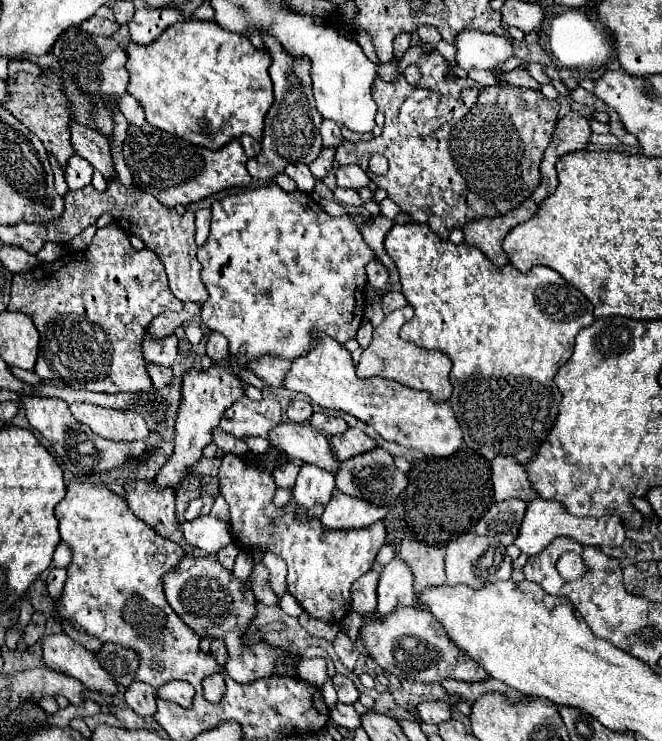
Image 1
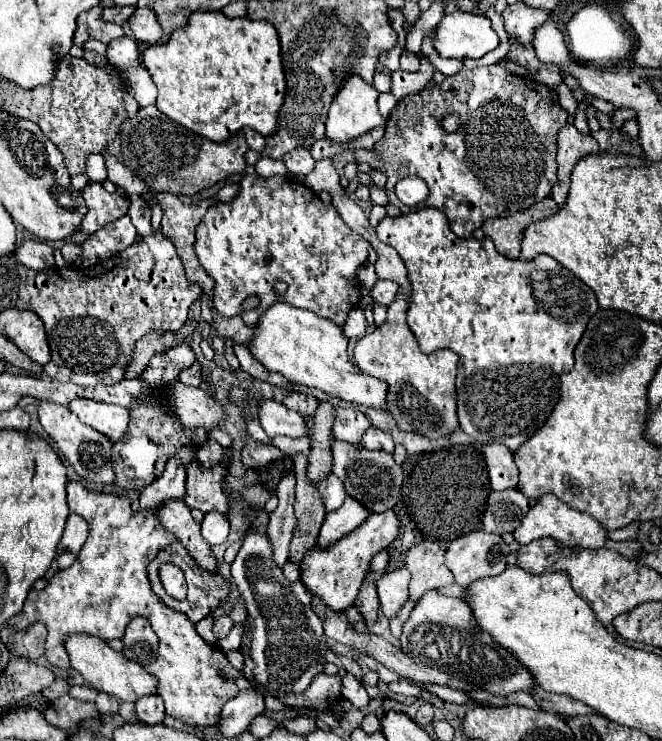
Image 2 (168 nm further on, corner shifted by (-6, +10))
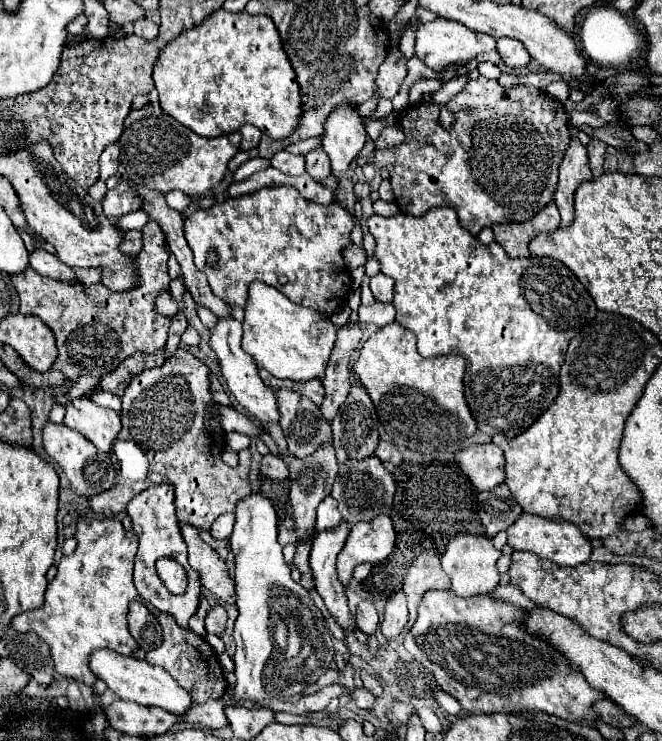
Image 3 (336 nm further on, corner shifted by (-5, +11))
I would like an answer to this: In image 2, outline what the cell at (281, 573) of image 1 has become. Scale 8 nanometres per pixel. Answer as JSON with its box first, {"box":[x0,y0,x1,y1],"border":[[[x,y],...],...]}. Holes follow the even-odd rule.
{"box":[315,474,345,512],"border":[[[327,474],[327,478],[323,478],[323,482],[317,482],[315,484],[319,494],[323,496],[323,502],[325,502],[325,508],[327,512],[331,510],[337,510],[343,500],[345,500],[345,490],[343,490],[343,482],[339,482],[339,478],[335,478],[335,474]]]}

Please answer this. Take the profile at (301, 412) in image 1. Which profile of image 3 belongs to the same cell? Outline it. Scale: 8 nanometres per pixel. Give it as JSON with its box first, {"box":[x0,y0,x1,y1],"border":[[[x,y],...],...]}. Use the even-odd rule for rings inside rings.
{"box":[276,389,332,459],"border":[[[280,389],[276,393],[276,401],[280,411],[280,427],[284,431],[290,455],[302,459],[314,453],[322,443],[332,441],[328,439],[330,423],[310,399],[288,389]]]}

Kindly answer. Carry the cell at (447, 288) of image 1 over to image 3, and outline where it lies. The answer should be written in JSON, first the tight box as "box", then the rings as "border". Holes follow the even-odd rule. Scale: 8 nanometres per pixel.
{"box":[368,207,598,439],"border":[[[448,207],[430,209],[422,217],[404,213],[392,217],[372,215],[368,231],[376,239],[374,259],[378,259],[380,271],[396,281],[392,299],[396,321],[416,335],[418,353],[422,357],[438,357],[454,351],[466,359],[466,401],[478,429],[486,435],[504,435],[506,439],[526,431],[558,395],[558,373],[570,339],[598,312],[576,275],[556,259],[512,259],[496,241],[490,245],[480,243],[478,237],[460,225],[456,211]]]}

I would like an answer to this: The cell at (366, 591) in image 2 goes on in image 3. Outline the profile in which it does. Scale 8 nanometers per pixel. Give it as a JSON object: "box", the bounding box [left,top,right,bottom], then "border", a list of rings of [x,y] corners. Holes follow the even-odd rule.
{"box":[356,601,380,635],"border":[[[362,601],[356,609],[356,623],[358,623],[358,629],[366,635],[372,635],[376,629],[378,629],[378,623],[380,623],[380,617],[374,609],[374,605],[370,601]]]}

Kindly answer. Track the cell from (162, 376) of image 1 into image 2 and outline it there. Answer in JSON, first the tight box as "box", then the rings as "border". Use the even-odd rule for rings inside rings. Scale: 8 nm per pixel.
{"box":[179,362,201,386],"border":[[[195,362],[193,366],[185,368],[179,372],[179,380],[183,384],[191,384],[191,386],[199,386],[199,380],[201,380],[201,364]]]}

